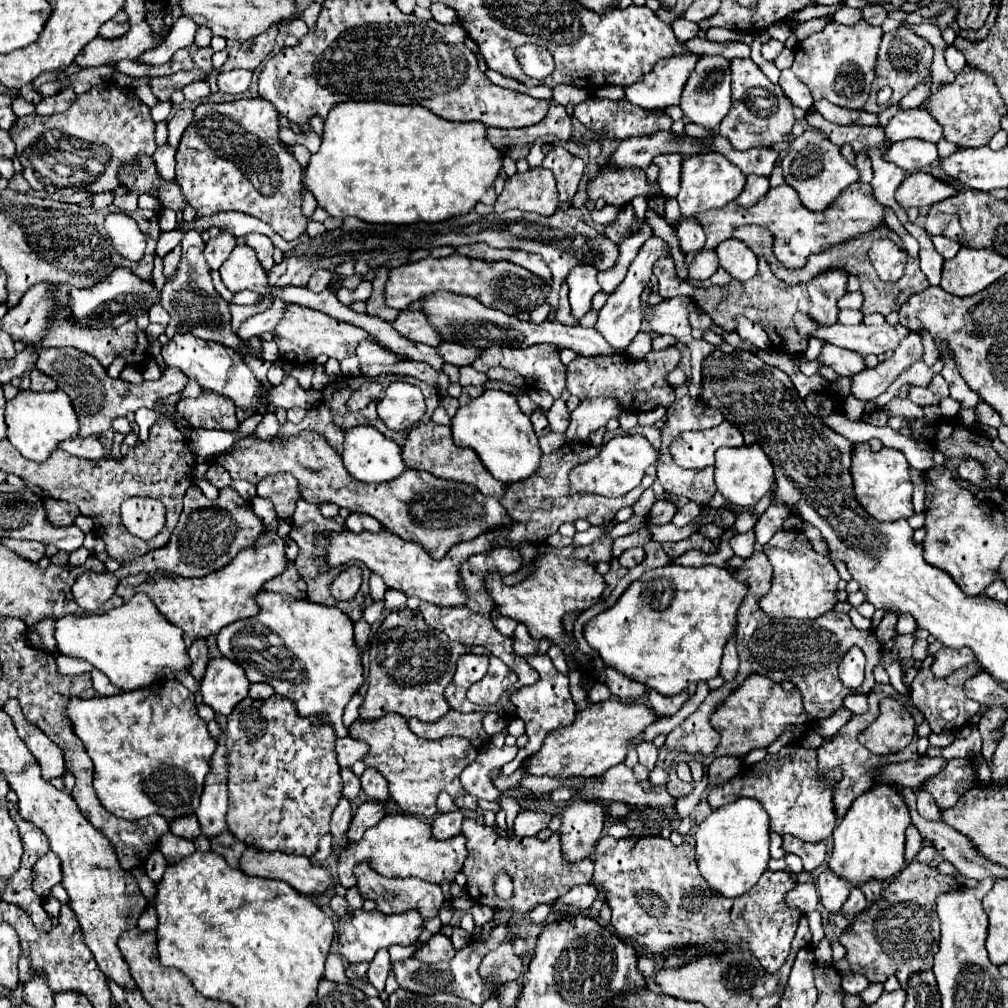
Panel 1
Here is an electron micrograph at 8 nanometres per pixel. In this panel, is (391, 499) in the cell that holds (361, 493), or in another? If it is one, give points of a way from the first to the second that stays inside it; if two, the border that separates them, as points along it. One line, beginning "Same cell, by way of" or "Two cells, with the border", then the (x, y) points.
Same cell, by way of (376, 495)

